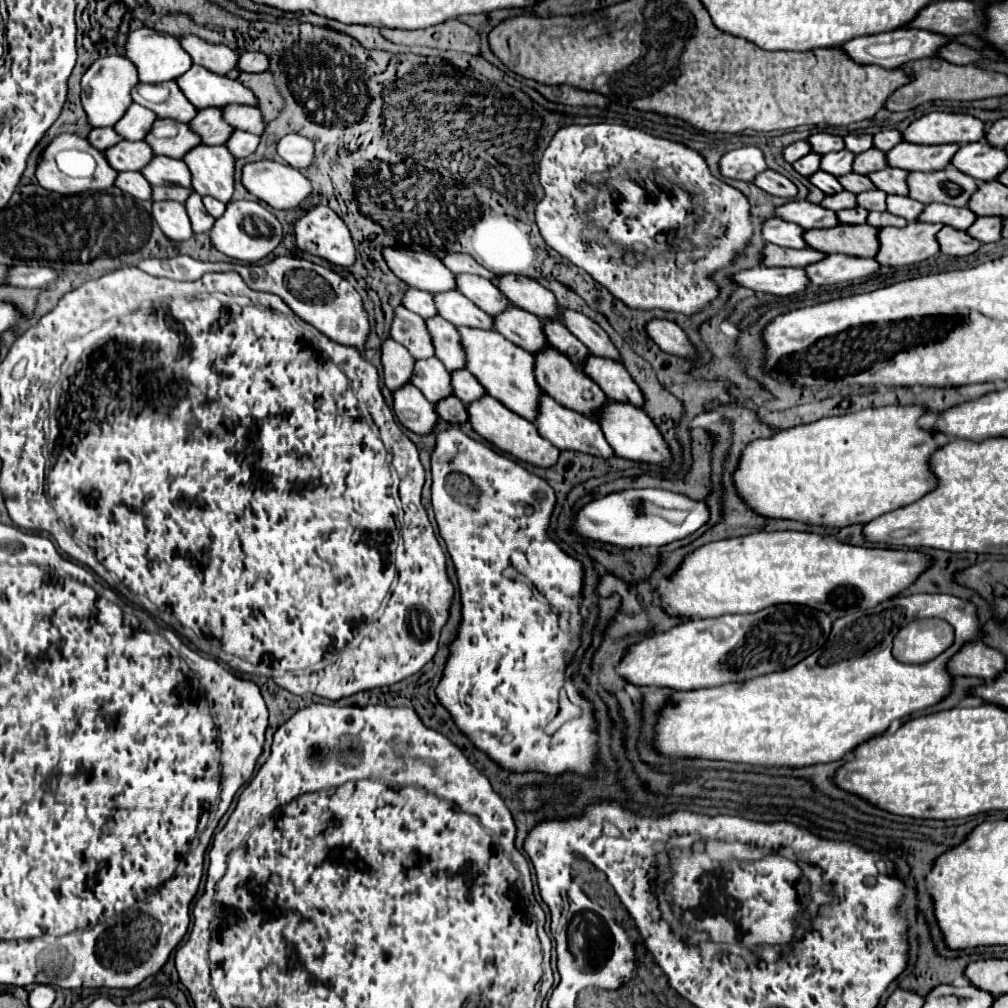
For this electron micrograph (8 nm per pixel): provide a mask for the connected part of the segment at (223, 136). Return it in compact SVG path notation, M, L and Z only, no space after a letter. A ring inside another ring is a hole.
M221 109L197 111L193 121L189 121L189 127L193 133L197 133L201 137L201 141L205 145L225 145L233 131L231 125L225 125L225 121L221 117Z

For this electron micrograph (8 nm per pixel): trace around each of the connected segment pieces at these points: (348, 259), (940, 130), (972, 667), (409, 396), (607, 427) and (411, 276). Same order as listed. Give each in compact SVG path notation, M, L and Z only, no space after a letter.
M325 205L309 209L295 223L295 241L301 251L323 257L333 265L347 267L355 263L355 245L347 225Z
M929 113L915 119L903 133L903 141L915 145L945 145L973 143L985 137L983 123L963 113Z
M983 641L965 643L949 661L947 669L953 677L979 677L987 683L993 681L1001 671L1005 671L1005 655L997 649L985 645Z
M409 383L393 391L393 411L403 427L419 435L427 435L439 419L435 415L435 405L425 401L423 393Z
M607 399L595 417L597 417L597 423L603 429L607 443L611 445L611 449L617 457L625 457L625 459L631 459L631 461L655 463L655 465L671 463L671 453L669 453L665 439L661 437L659 429L653 425L653 421L647 417L647 413L641 407Z
M383 247L383 259L389 269L409 287L429 293L455 289L453 273L431 253Z

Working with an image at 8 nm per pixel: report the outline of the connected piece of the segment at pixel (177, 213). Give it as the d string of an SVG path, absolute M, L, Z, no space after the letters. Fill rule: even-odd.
M172 200L157 201L152 204L151 215L171 241L187 241L191 237L191 223L181 203Z

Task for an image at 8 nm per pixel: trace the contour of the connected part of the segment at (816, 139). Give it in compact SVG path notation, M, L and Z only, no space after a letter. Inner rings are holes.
M815 133L807 139L811 145L811 151L817 155L825 155L829 151L841 151L843 149L843 139L839 135L829 135L829 133Z

